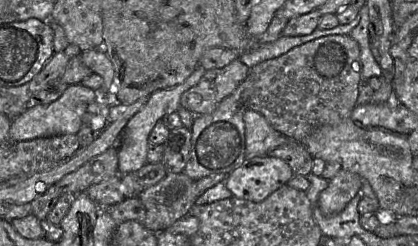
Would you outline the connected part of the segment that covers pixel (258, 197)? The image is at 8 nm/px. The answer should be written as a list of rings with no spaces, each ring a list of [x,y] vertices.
[[[270,156],[246,157],[243,163],[230,172],[225,185],[234,197],[252,202],[261,202],[294,176],[291,167],[282,159]]]

